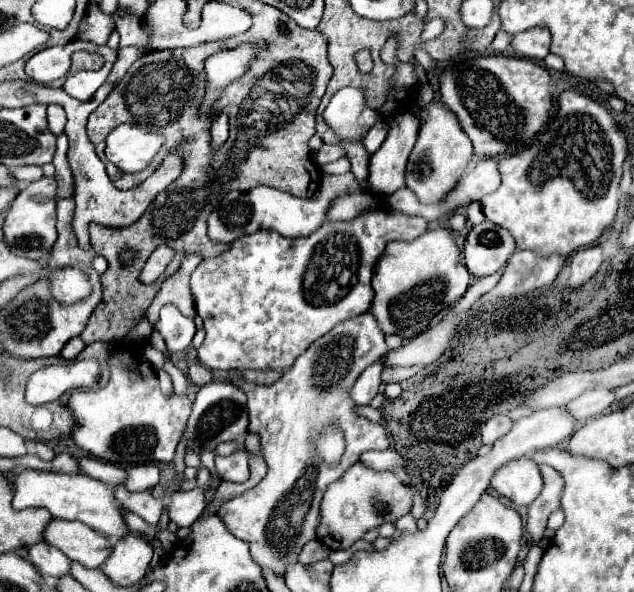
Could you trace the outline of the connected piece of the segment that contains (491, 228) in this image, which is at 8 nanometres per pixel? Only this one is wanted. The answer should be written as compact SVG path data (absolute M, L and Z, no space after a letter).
M483 221L471 227L463 255L471 275L487 277L497 269L501 269L513 251L515 251L515 241L509 235L509 231L495 223Z

